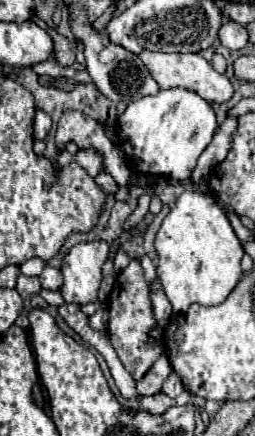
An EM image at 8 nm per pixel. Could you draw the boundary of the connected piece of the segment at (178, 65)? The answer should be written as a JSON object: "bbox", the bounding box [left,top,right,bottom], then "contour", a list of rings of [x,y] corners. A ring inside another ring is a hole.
{"bbox":[140,51,234,105],"contour":[[[142,51],[140,59],[148,67],[150,75],[160,85],[160,89],[184,87],[184,89],[196,91],[208,103],[216,103],[216,105],[226,103],[234,95],[234,87],[232,87],[230,79],[226,75],[220,75],[218,71],[214,71],[214,67],[200,53],[154,53],[154,51]]]}

